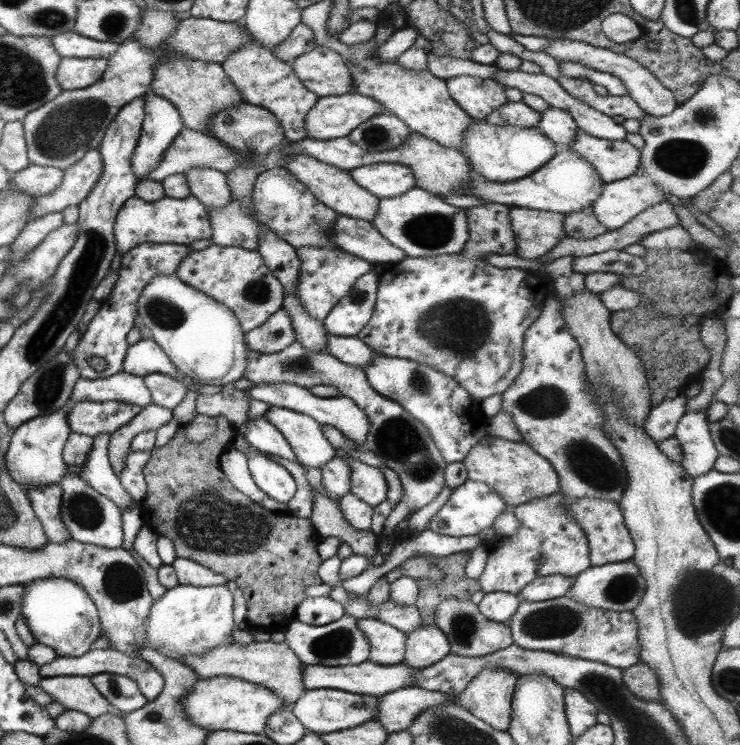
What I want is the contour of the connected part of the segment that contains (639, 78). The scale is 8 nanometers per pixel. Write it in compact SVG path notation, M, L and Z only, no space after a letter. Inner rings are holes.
M558 38L548 41L548 46L543 48L543 52L561 62L577 62L585 68L591 68L601 73L607 73L622 81L623 86L635 104L646 114L651 116L665 116L668 115L678 105L674 96L665 85L661 85L653 75L643 66L639 65L637 61L621 54L617 54L607 49L595 47L591 44L583 43L581 41L571 40L569 38Z

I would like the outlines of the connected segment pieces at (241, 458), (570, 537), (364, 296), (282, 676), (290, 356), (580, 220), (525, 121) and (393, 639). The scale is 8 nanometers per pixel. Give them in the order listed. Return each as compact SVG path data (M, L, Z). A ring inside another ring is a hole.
M230 448L219 457L219 468L225 474L231 486L247 496L255 504L265 508L265 510L287 512L287 503L275 502L256 487L247 468L245 453Z
M558 491L545 498L535 498L512 507L519 527L511 535L502 536L497 545L488 549L483 571L475 580L480 591L508 592L516 595L539 576L561 574L574 577L590 567L588 540L579 524L569 516L563 505L563 495Z
M367 272L355 280L351 289L329 310L322 325L333 336L355 337L367 324L376 300L378 275Z
M272 641L253 642L251 644L219 644L204 654L180 658L180 664L188 667L199 679L209 679L217 676L229 676L264 687L283 703L291 705L302 696L302 666L297 656L283 643Z
M293 341L287 348L273 354L255 352L253 349L246 349L246 352L247 365L243 371L243 378L252 384L291 383L306 389L317 385L330 386L337 389L339 394L351 399L357 408L366 414L369 428L363 448L375 454L385 467L396 472L403 488L401 499L393 505L391 513L385 519L382 531L376 537L377 551L383 556L384 561L387 560L389 554L396 549L397 538L394 536L394 528L397 524L413 510L429 504L445 486L445 478L443 478L445 460L441 458L439 450L430 440L423 424L403 410L397 402L377 394L369 386L363 369L351 364L343 364L326 350L307 352L299 342Z
M591 207L577 212L568 212L562 219L562 230L566 237L575 240L591 240L608 231L597 223Z
M507 101L507 103L493 109L485 121L495 125L513 125L521 128L535 127L541 119L540 113L523 104L523 101Z
M372 618L357 619L357 628L368 643L369 663L383 667L402 662L405 633Z

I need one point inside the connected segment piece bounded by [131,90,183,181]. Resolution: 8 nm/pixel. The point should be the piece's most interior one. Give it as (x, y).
(161, 123)

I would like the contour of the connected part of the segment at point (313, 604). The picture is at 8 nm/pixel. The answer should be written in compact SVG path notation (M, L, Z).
M328 596L305 597L295 607L295 619L303 624L323 626L339 620L344 613L341 603L331 600Z

